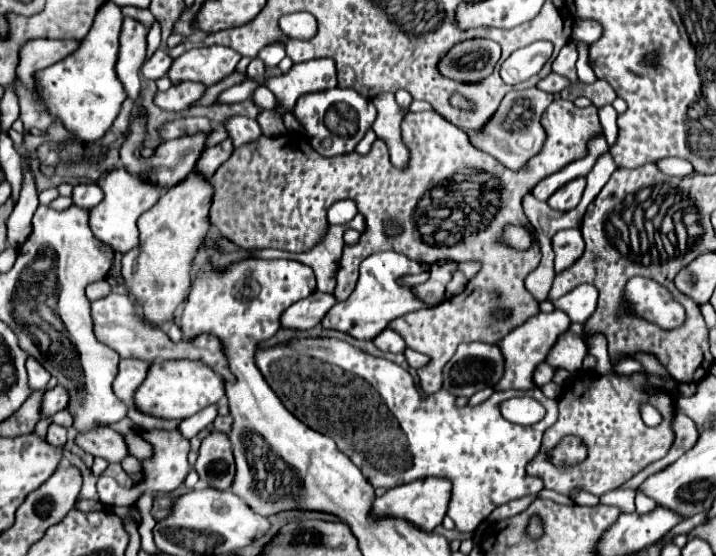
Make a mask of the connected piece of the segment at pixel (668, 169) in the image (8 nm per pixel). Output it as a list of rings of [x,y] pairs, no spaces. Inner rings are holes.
[[[663,158],[661,162],[657,160],[655,164],[663,174],[669,174],[669,176],[687,176],[693,170],[693,166],[683,158]]]

